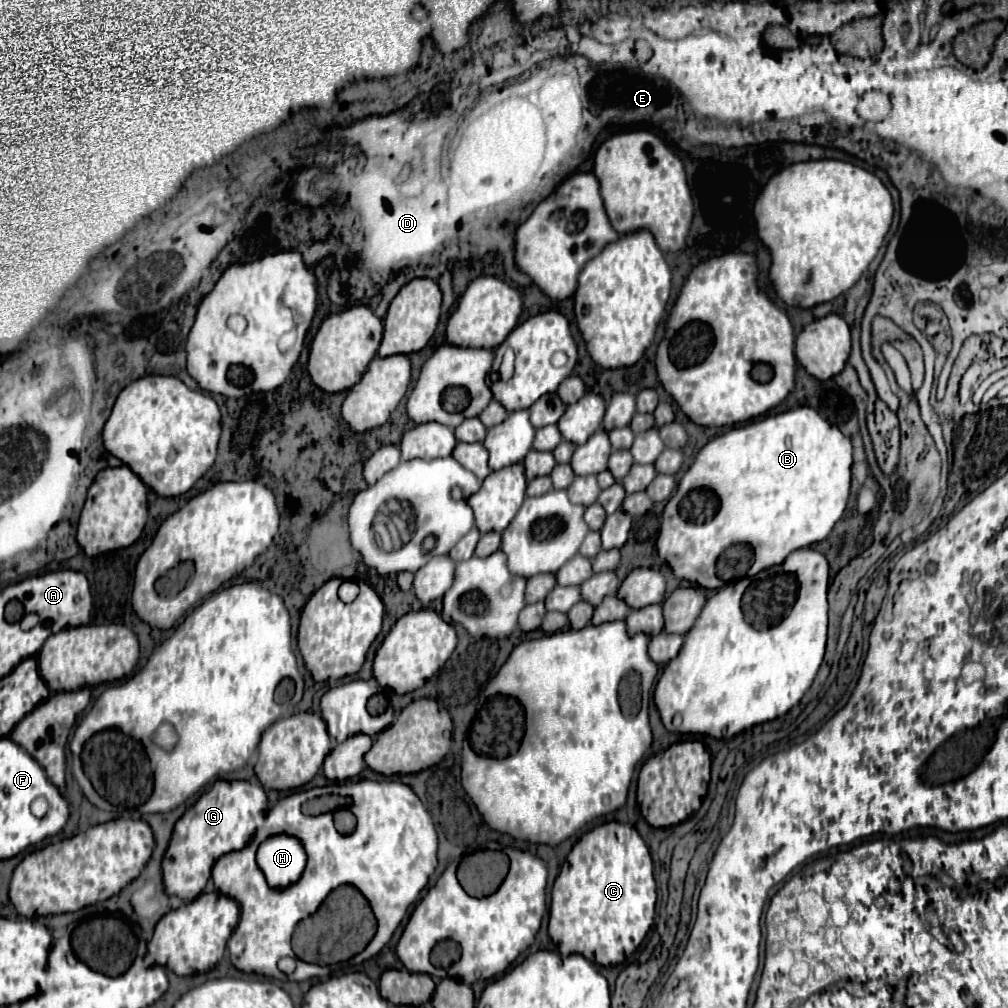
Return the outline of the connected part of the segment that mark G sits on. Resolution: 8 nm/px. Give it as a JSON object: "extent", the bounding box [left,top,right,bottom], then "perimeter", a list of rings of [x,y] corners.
{"extent":[162,780,268,900],"perimeter":[[[234,780],[234,782],[216,782],[206,794],[198,798],[198,802],[176,822],[174,836],[170,840],[168,852],[162,862],[164,886],[170,896],[178,896],[182,900],[194,900],[202,894],[206,882],[210,880],[210,872],[214,862],[222,854],[230,852],[246,852],[242,850],[256,828],[264,822],[268,810],[268,798],[260,784]]]}

